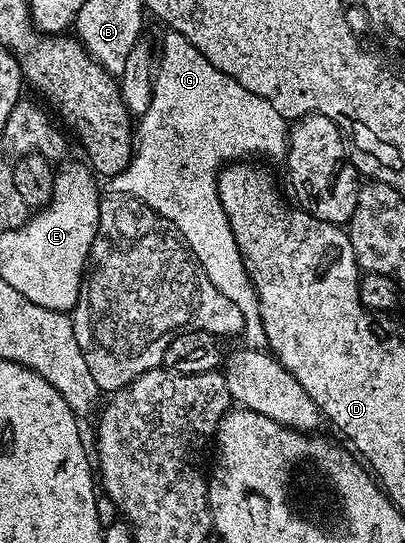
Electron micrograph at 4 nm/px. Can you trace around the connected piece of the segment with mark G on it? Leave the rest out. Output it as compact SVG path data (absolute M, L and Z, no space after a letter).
M181 33L165 34L152 75L150 107L134 129L134 155L123 171L111 178L111 192L149 205L177 229L202 263L210 283L242 311L243 346L265 350L268 339L256 288L248 277L234 231L230 231L216 179L226 163L256 159L252 157L283 158L288 152L290 125L266 99L218 71L190 39Z

